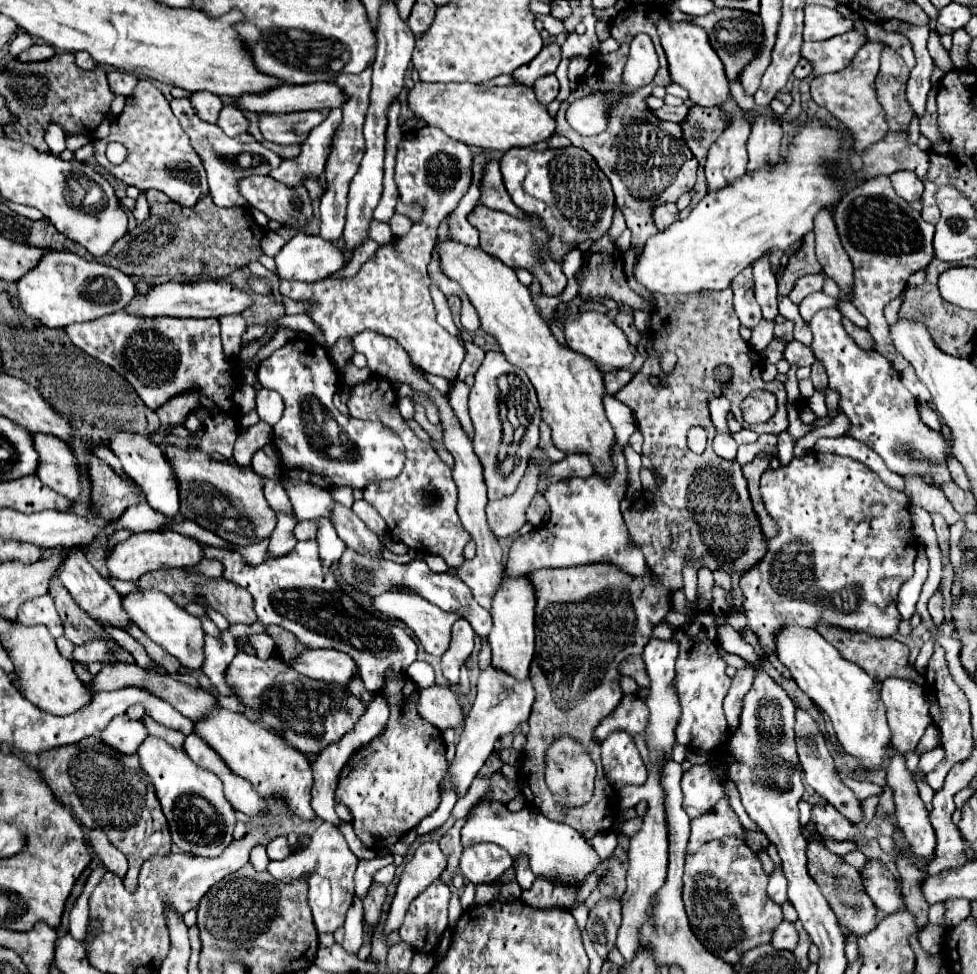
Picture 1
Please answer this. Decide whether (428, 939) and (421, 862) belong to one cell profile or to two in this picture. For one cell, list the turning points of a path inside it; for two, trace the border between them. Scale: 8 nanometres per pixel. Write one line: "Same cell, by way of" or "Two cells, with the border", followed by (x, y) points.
Two cells, with the border (399, 931), (410, 904), (434, 880), (440, 879)

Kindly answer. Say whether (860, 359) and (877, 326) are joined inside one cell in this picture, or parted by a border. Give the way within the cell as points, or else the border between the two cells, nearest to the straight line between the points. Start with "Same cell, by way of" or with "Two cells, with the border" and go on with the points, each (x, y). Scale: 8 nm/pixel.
Two cells, with the border (875, 349), (876, 352), (879, 352), (882, 356), (885, 356), (889, 360), (889, 363), (892, 364), (892, 366), (899, 373)

